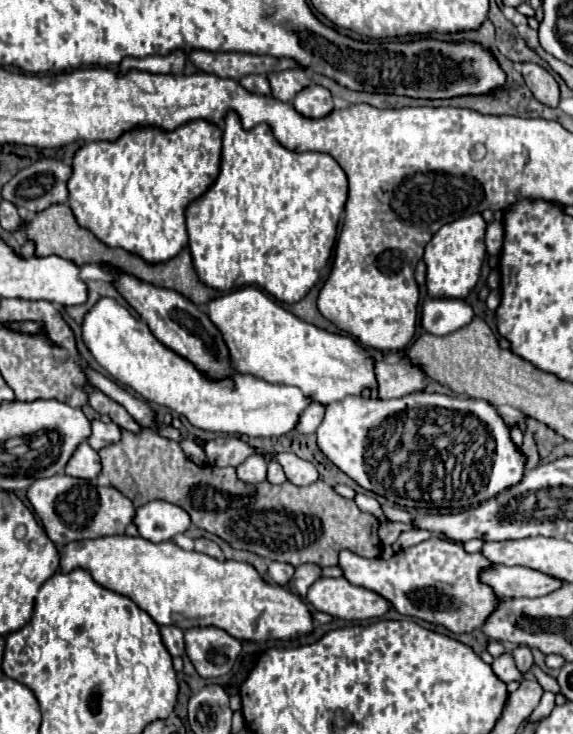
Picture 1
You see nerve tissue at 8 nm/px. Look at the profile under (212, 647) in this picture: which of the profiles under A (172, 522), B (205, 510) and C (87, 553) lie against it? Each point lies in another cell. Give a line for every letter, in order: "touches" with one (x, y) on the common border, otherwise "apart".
A: apart
B: apart
C: touches (216, 627)

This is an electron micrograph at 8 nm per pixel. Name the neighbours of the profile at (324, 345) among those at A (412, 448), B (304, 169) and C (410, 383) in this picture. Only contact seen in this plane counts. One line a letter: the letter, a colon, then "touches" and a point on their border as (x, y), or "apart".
A: touches (344, 398)
B: touches (259, 288)
C: touches (374, 371)

